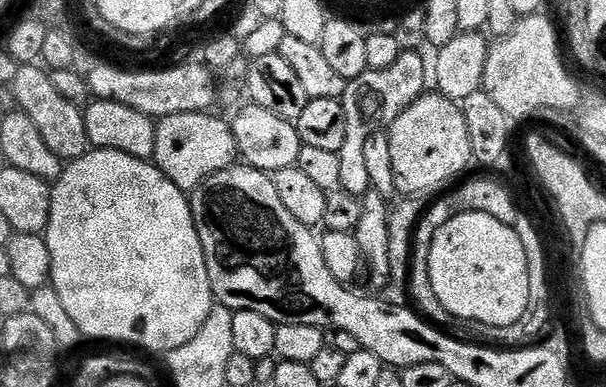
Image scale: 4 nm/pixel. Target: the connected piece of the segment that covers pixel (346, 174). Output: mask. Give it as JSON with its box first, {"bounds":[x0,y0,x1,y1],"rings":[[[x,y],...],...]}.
{"bounds":[340,53,428,199],"rings":[[[399,53],[392,64],[379,70],[365,70],[360,76],[347,82],[341,98],[344,108],[346,134],[344,148],[340,148],[340,189],[363,199],[371,193],[368,168],[364,161],[364,144],[368,136],[389,131],[391,124],[418,99],[428,86],[428,62],[418,54]]]}

